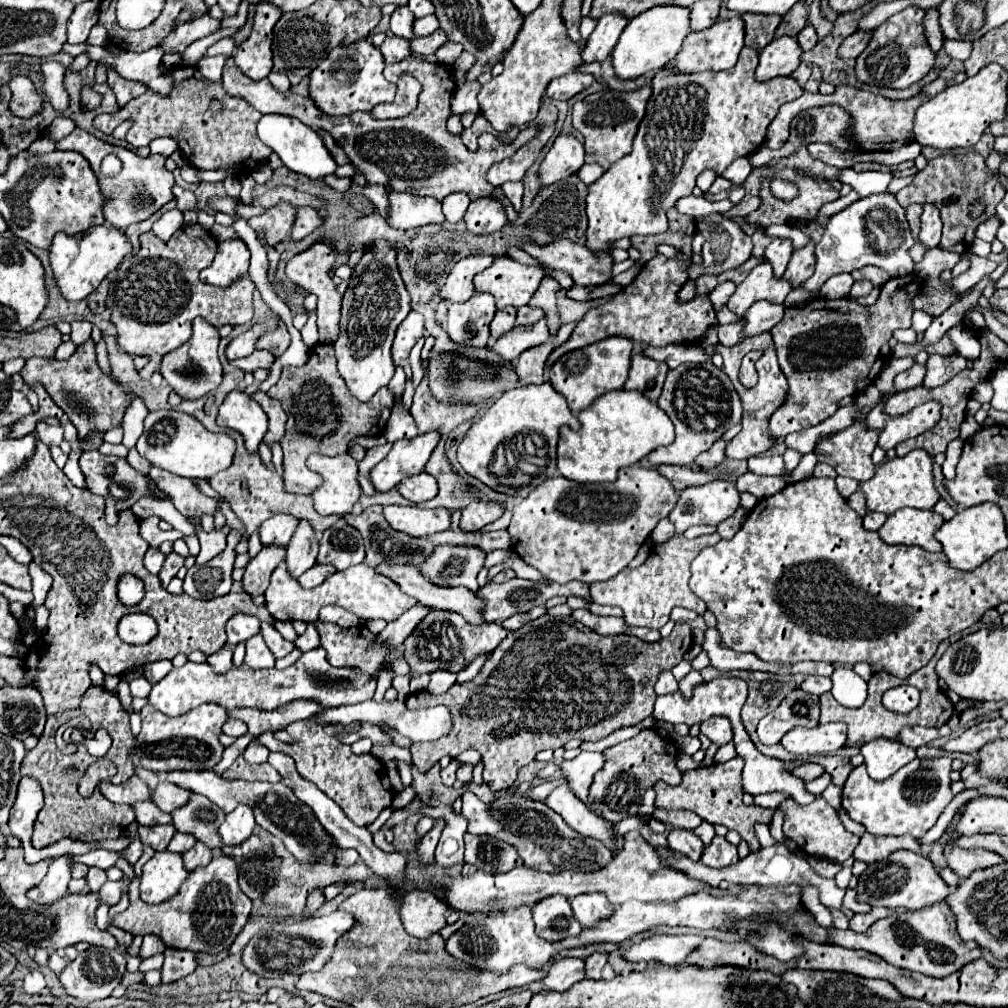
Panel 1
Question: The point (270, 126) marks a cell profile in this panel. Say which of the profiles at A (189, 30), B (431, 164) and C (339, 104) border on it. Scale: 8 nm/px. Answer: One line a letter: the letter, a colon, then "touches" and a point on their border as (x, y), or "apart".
A: apart
B: touches (291, 117)
C: apart

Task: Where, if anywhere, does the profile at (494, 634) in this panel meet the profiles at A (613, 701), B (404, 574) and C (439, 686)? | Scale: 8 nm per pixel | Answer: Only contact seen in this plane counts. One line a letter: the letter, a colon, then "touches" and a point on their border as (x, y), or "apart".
A: touches (499, 642)
B: touches (460, 614)
C: touches (443, 670)

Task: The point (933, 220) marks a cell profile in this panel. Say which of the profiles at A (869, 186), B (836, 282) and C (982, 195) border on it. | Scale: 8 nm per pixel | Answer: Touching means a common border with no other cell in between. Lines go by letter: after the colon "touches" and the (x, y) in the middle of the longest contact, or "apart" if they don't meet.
A: apart
B: apart
C: touches (940, 218)

